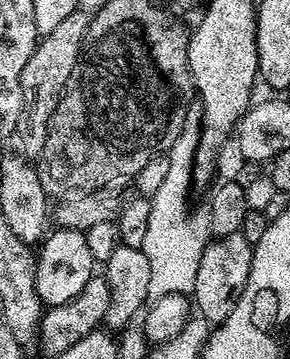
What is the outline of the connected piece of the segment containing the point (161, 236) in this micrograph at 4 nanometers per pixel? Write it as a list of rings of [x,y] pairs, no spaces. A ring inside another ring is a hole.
[[[191,123],[184,124],[183,134],[175,140],[166,154],[169,161],[169,171],[166,172],[165,179],[162,180],[161,187],[157,193],[150,196],[151,210],[149,211],[149,228],[145,230],[145,243],[143,244],[143,254],[149,259],[149,291],[148,298],[154,299],[161,295],[173,295],[182,293],[191,295],[195,292],[197,283],[197,267],[201,263],[201,255],[205,251],[209,240],[209,215],[206,208],[199,207],[192,213],[187,211],[187,192],[193,189],[191,171],[195,166],[195,149],[199,146],[200,130],[194,129]]]

